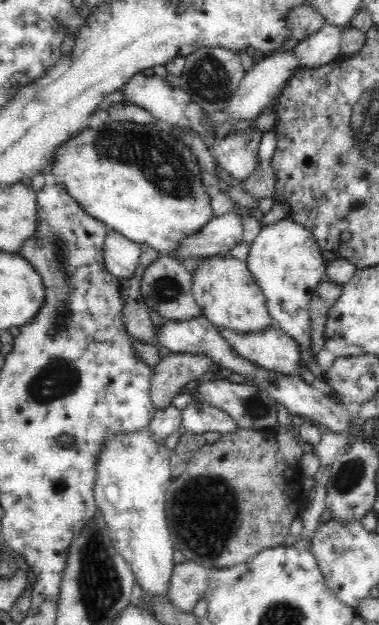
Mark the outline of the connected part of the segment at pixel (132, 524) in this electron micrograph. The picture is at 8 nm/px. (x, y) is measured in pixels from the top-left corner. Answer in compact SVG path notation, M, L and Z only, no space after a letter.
M148 428L114 436L105 443L97 463L97 478L94 486L94 497L97 509L108 524L111 540L117 549L118 555L122 556L130 570L134 583L143 591L145 597L166 598L169 592L170 580L173 574L175 547L171 533L166 523L164 511L165 495L173 481L171 474L171 451L158 442L152 440Z

